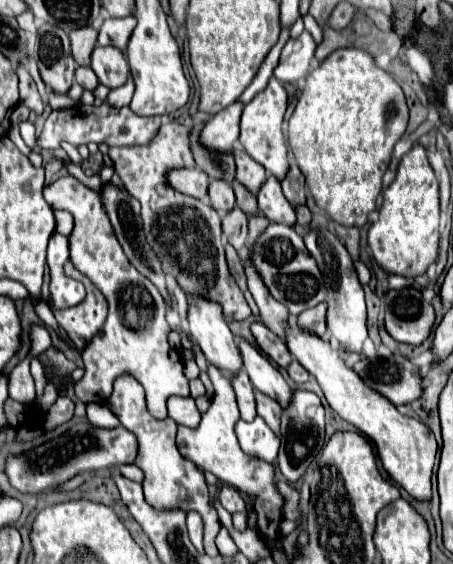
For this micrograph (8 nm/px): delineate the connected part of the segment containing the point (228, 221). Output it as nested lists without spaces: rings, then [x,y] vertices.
[[[240,208],[230,210],[230,212],[222,218],[222,232],[224,232],[226,240],[228,240],[238,252],[244,250],[246,236],[248,236],[248,216],[246,216]]]

